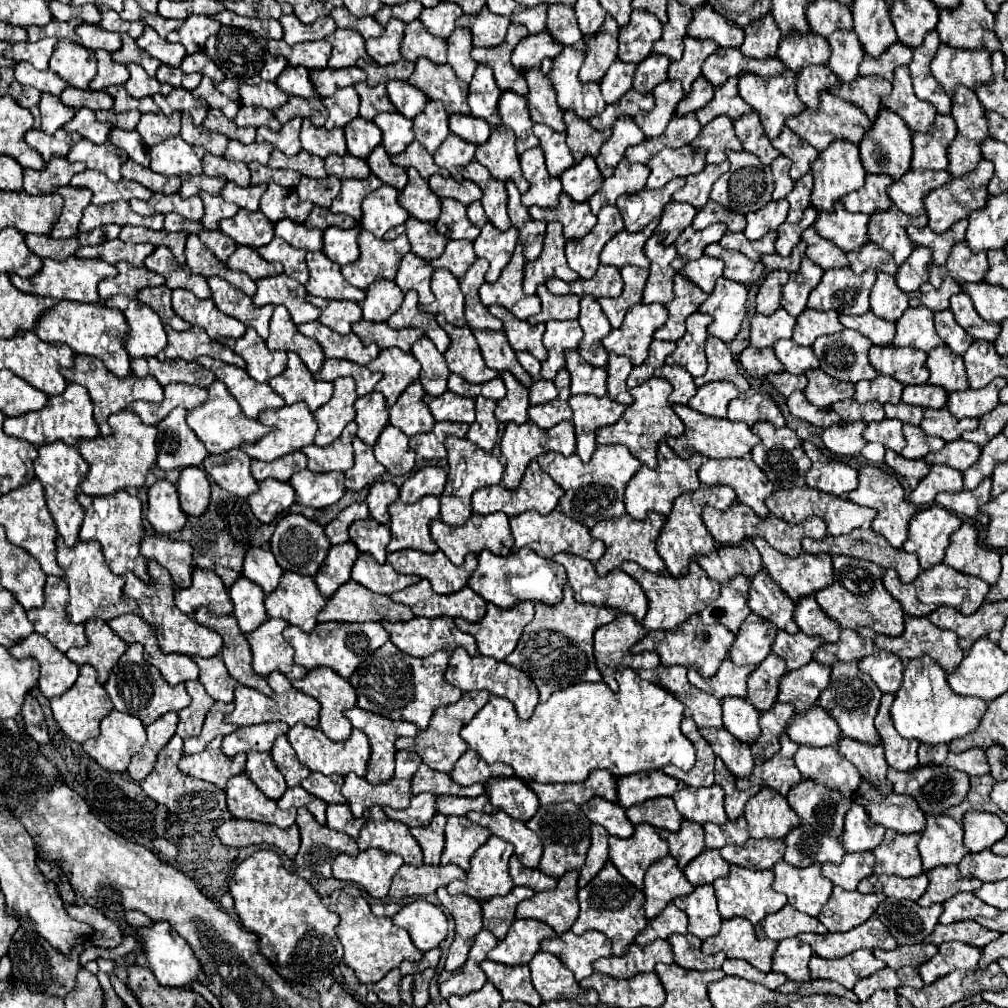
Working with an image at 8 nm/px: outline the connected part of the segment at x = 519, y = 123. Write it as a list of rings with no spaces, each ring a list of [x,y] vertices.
[[[504,92],[498,102],[500,112],[500,124],[510,128],[516,136],[516,152],[522,154],[524,150],[530,150],[538,146],[538,138],[532,134],[534,122],[528,114],[528,104],[524,96],[518,96],[514,92]]]

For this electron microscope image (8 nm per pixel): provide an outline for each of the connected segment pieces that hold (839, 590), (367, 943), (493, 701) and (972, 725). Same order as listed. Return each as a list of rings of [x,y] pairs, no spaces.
[[[834,556],[834,584],[826,590],[814,594],[820,608],[826,612],[828,618],[836,620],[840,628],[858,630],[868,626],[884,636],[898,636],[904,630],[904,612],[898,600],[894,600],[882,582],[884,570],[872,562],[850,558],[850,556]]]
[[[346,886],[334,890],[328,896],[328,908],[340,916],[340,924],[336,926],[336,936],[344,946],[344,960],[354,970],[362,984],[374,984],[382,976],[386,976],[392,968],[396,968],[402,960],[418,960],[422,952],[412,944],[406,930],[394,926],[392,918],[378,918],[372,914],[370,904],[360,896],[356,886]]]
[[[618,668],[616,672],[616,682],[618,682],[618,686],[620,686],[618,692],[612,692],[604,682],[598,682],[598,684],[580,682],[580,684],[574,684],[574,686],[570,686],[570,688],[562,688],[562,690],[554,692],[554,694],[550,696],[548,702],[538,704],[530,720],[520,720],[518,714],[516,714],[516,710],[514,710],[514,706],[512,706],[506,698],[490,696],[488,704],[462,728],[460,736],[468,742],[468,746],[470,746],[484,762],[488,762],[488,764],[504,762],[504,764],[508,764],[508,766],[514,768],[514,772],[516,772],[518,778],[522,778],[522,780],[534,780],[534,782],[544,782],[544,784],[556,784],[556,782],[562,782],[562,784],[564,784],[564,782],[584,782],[584,780],[590,776],[590,772],[592,772],[592,770],[598,770],[598,768],[610,770],[610,774],[614,774],[614,776],[628,776],[628,774],[636,774],[636,772],[644,772],[644,770],[662,770],[662,768],[668,766],[668,764],[674,764],[674,766],[678,766],[678,768],[682,768],[682,770],[686,770],[686,772],[692,770],[692,766],[694,766],[694,762],[696,762],[696,750],[694,750],[694,744],[680,732],[680,722],[682,722],[682,718],[684,718],[684,714],[682,714],[682,712],[684,712],[682,702],[678,702],[670,692],[662,690],[660,686],[638,678],[638,674],[636,674],[632,668]]]
[[[922,656],[906,664],[904,680],[900,690],[896,692],[890,714],[900,736],[936,746],[964,738],[966,734],[976,730],[982,716],[986,714],[986,702],[982,702],[980,698],[954,694],[946,682],[946,672],[938,666],[938,662],[934,662],[930,656]]]

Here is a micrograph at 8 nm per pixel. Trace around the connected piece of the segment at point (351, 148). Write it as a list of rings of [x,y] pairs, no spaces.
[[[354,118],[344,126],[348,152],[358,158],[368,158],[368,154],[380,144],[382,134],[374,122],[368,122],[364,118]]]

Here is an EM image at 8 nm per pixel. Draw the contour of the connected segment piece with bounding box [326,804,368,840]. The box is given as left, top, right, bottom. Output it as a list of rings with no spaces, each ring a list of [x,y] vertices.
[[[346,804],[328,806],[326,816],[328,816],[328,828],[344,832],[344,834],[348,834],[354,840],[358,838],[360,830],[364,828],[364,824],[368,820],[368,818],[354,818],[354,814],[350,812],[350,808]]]

